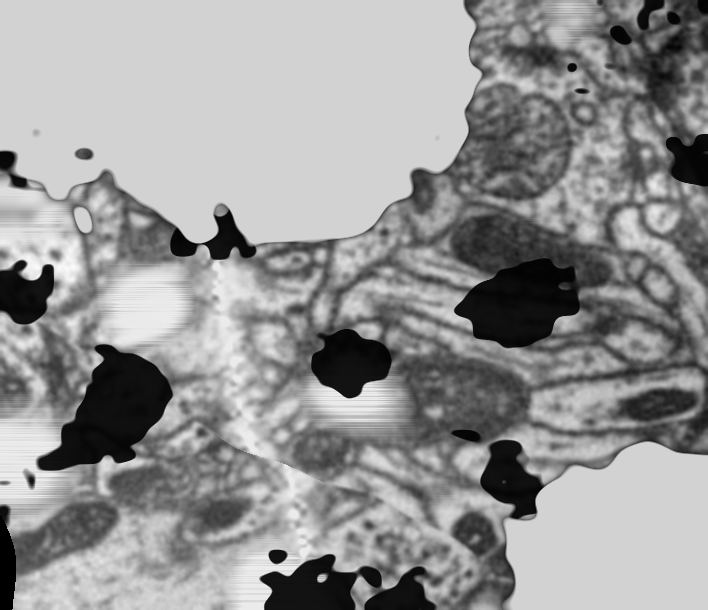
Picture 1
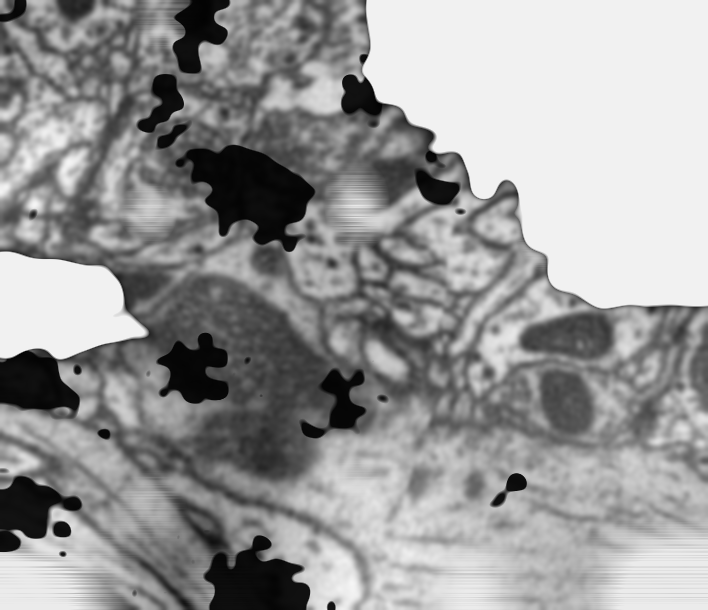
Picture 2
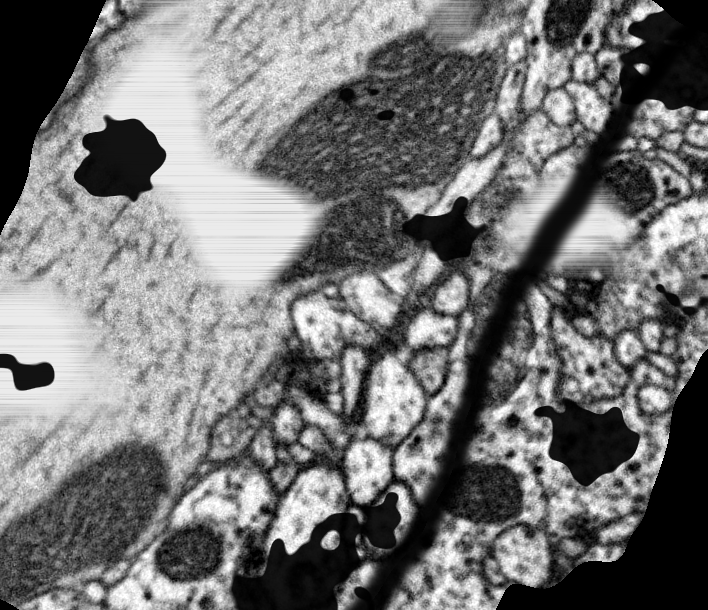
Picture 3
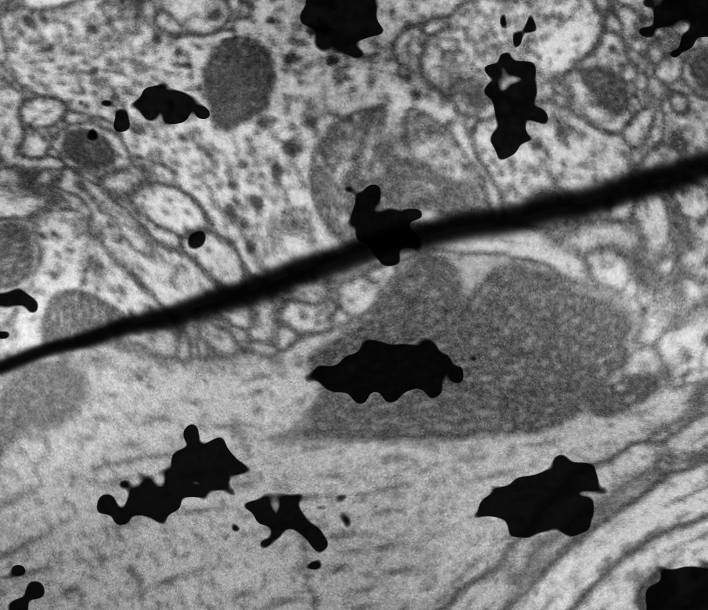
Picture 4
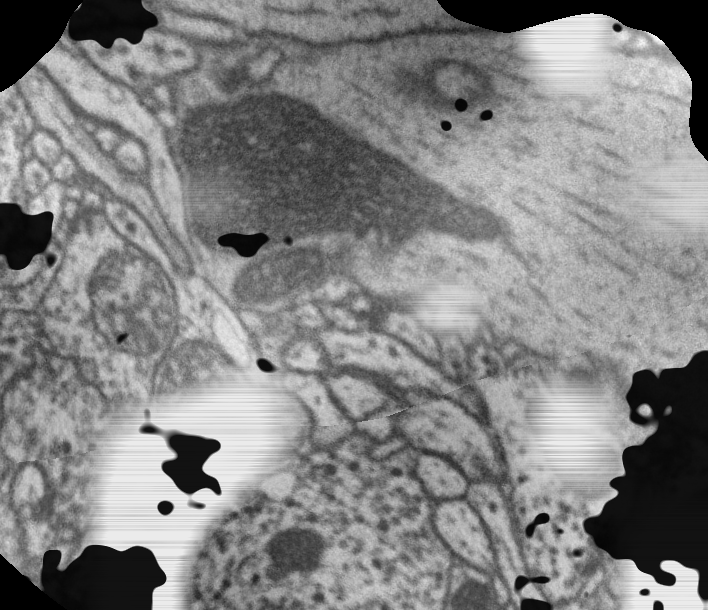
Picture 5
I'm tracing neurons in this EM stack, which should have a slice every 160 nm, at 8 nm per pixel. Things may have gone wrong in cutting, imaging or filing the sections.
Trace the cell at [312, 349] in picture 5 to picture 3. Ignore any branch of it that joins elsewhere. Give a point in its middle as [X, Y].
[448, 299]

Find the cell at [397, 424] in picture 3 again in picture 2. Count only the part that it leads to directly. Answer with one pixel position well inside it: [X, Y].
[391, 248]

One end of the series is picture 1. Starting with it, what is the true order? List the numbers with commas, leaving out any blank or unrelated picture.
1, 2, 5, 4, 3

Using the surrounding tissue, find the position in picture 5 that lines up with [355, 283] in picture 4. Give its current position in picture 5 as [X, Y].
[319, 316]

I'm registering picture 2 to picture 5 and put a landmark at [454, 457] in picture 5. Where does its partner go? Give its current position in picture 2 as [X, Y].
[492, 252]

